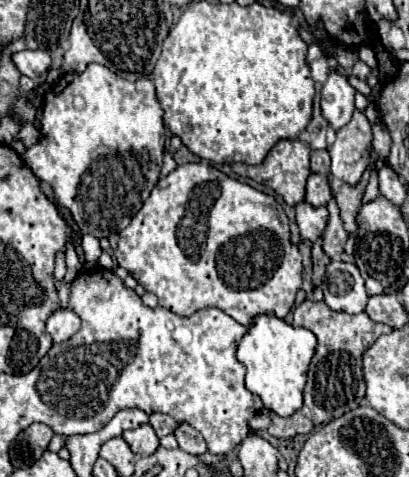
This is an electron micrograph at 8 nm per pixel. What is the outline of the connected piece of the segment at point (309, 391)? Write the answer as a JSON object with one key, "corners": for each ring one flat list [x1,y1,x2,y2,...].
{"corners":[[304,300,294,310,294,326,308,328,318,338,318,348,308,368,308,382,304,388,302,408,288,418,276,416,274,412,268,412,268,408,260,410,270,418,268,434,280,440,294,438,298,434,310,434,314,426,328,424,330,420,340,418,342,414,358,408,366,396,362,354,378,340,378,336,392,332,388,324,374,324,366,312,360,314,332,312,324,302,312,302,312,300]]}

